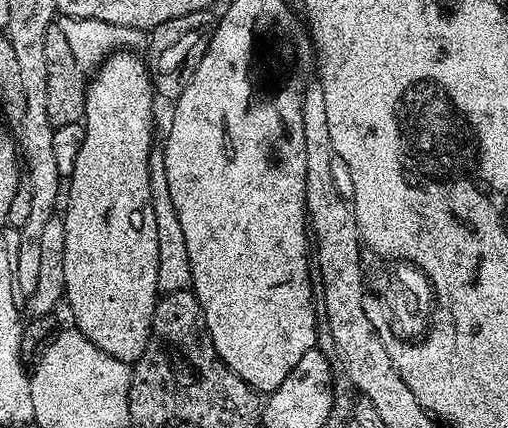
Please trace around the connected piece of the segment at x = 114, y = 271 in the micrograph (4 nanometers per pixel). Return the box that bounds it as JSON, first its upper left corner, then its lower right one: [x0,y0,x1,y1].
[64,50,158,365]

